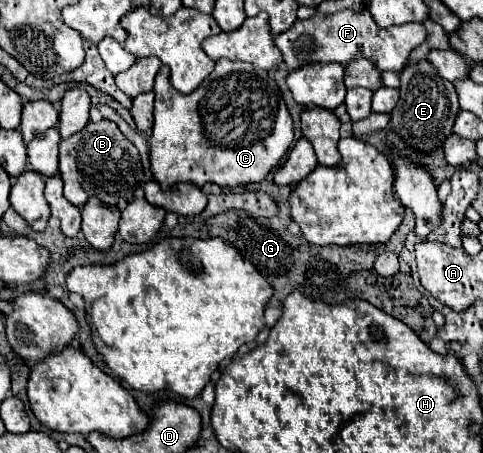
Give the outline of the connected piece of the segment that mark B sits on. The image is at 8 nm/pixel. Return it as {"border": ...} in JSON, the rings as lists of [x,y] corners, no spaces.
{"border":[[[90,122],[86,130],[60,142],[60,178],[64,182],[64,196],[74,206],[82,208],[88,198],[98,198],[108,206],[118,206],[120,202],[130,202],[134,190],[142,182],[142,164],[136,146],[124,138],[114,122]]]}

